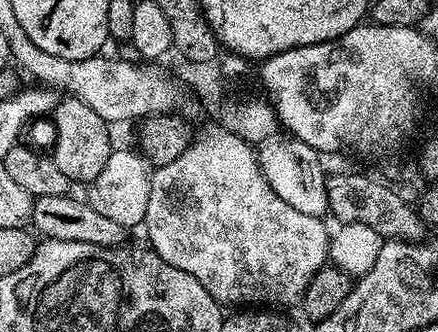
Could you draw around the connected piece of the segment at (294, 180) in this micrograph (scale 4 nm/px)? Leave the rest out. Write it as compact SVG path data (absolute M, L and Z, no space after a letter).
M280 133L271 139L265 139L258 147L260 172L266 177L270 189L286 201L286 205L298 209L298 213L307 215L329 214L328 197L326 195L326 170L320 164L321 152L314 150L310 145L293 139L287 134Z

